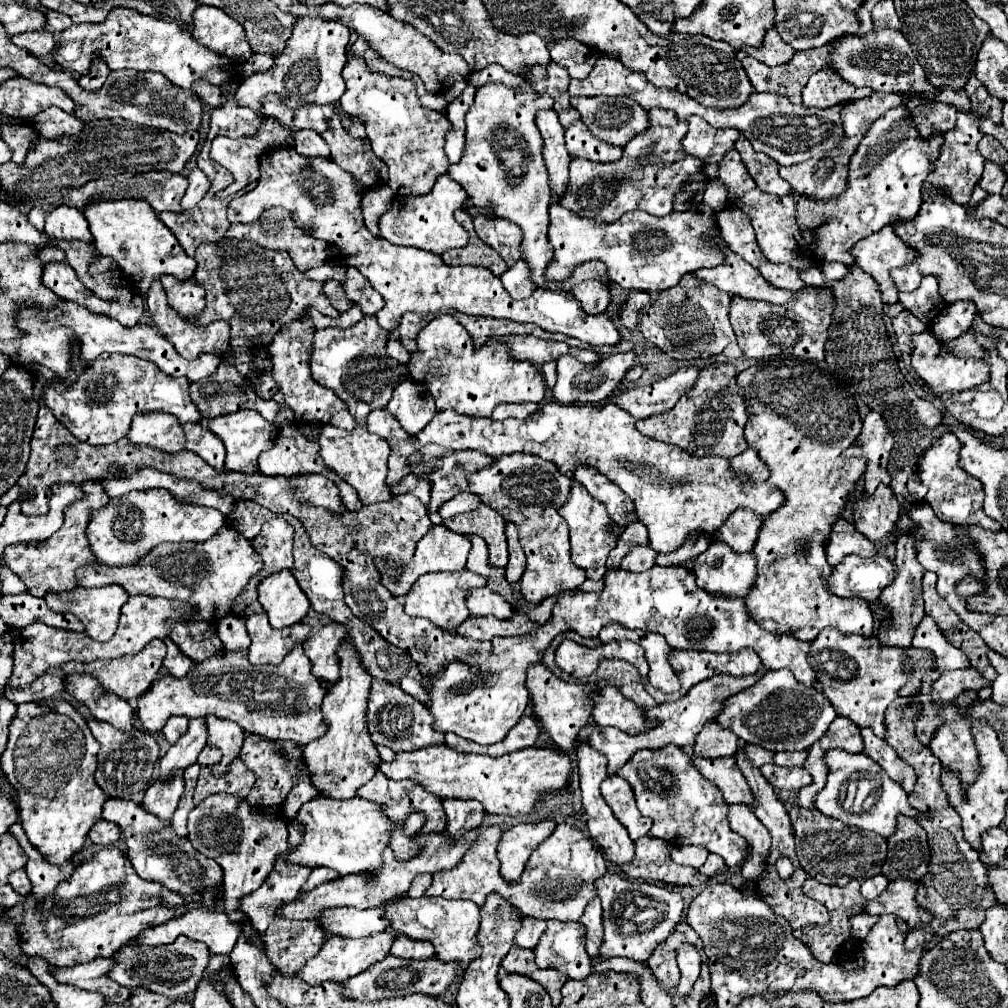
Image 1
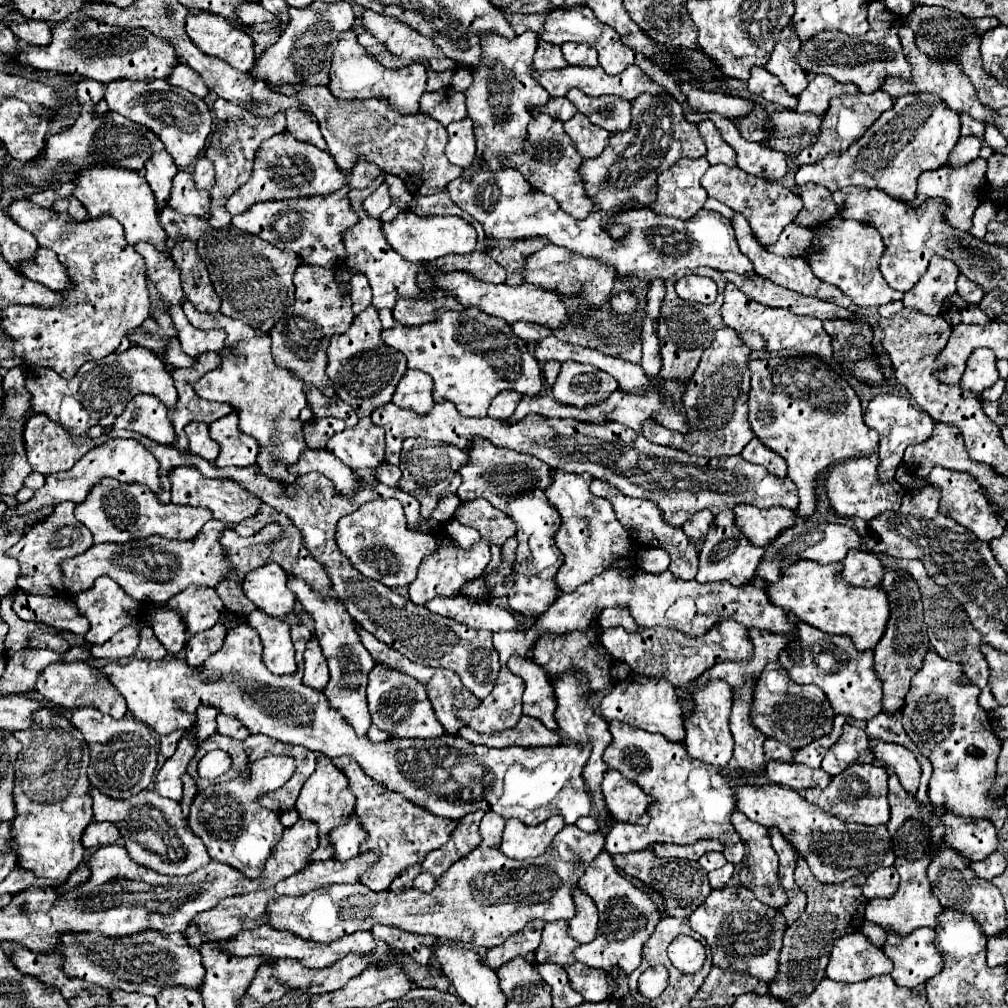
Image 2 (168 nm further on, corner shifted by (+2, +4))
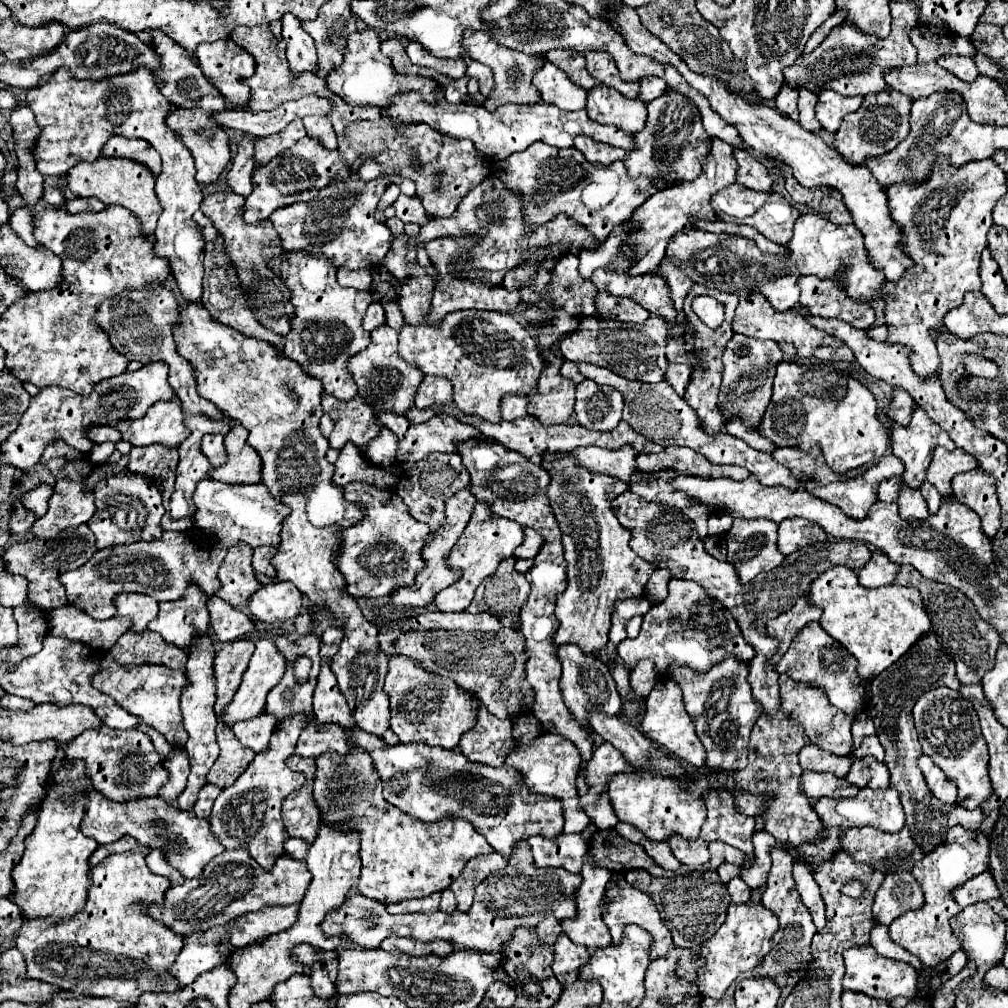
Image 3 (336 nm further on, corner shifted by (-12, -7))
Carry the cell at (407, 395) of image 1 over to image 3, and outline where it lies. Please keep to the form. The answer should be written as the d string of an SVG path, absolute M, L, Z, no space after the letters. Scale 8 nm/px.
M424 377L416 393L416 409L428 409L432 405L452 403L452 385L442 377Z

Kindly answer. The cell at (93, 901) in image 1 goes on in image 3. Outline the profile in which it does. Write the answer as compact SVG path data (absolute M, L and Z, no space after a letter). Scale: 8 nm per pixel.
M242 849L224 851L222 855L214 857L206 865L206 871L200 879L186 879L178 875L178 871L172 871L172 867L168 867L168 863L162 859L162 851L150 851L146 855L146 865L152 873L168 877L170 887L166 889L162 903L142 903L140 909L182 937L192 935L194 931L206 931L210 927L228 923L234 917L258 911L266 905L300 903L312 877L304 859L294 859L292 855L284 853L272 871L262 871L258 863L250 859L250 853Z

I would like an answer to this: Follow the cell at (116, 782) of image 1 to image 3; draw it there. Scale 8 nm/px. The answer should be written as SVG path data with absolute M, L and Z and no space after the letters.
M100 725L98 729L88 729L72 739L66 747L66 759L68 751L72 751L76 759L86 761L86 771L94 783L94 789L118 803L140 797L156 797L158 791L168 783L168 771L162 765L162 757L156 753L150 737L138 729L118 731Z

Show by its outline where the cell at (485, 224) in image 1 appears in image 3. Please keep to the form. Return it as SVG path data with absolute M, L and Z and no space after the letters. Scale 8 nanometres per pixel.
M566 253L566 255L562 255L554 261L554 267L550 269L550 283L546 285L546 291L542 291L542 293L532 291L532 285L526 283L518 289L518 293L520 293L520 299L524 303L534 303L542 309L562 307L566 313L570 313L574 317L588 317L588 315L596 313L596 303L594 301L596 301L598 289L594 287L592 281L580 279L580 275L578 275L578 255L572 255L572 253Z

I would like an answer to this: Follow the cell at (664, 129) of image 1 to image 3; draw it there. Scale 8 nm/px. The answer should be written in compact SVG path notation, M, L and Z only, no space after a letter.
M666 91L666 95L650 101L646 109L648 109L646 127L638 135L634 135L634 147L638 151L632 149L624 161L628 175L654 177L666 183L696 179L702 171L704 159L710 153L712 141L702 127L698 107L694 105L694 101L690 101L680 93Z

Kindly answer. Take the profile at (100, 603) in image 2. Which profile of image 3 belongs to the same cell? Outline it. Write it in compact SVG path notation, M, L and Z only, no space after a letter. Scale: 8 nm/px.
M120 593L114 597L118 617L128 617L132 621L132 633L144 633L148 623L158 615L158 603L142 593Z

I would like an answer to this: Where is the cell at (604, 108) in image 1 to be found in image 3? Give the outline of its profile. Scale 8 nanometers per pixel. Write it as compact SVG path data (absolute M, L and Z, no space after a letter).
M596 85L590 89L586 111L592 121L604 125L616 125L622 131L636 135L646 125L646 107L638 99L618 95L612 87Z

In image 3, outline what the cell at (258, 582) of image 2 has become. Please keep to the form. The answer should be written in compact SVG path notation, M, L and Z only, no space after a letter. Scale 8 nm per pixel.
M272 581L250 597L252 615L270 625L294 621L300 615L300 609L302 593L290 581Z

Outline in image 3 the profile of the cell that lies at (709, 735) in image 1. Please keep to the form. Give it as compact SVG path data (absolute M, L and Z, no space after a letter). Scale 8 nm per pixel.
M724 659L706 675L698 675L686 667L678 667L678 671L672 675L672 679L680 683L684 691L684 705L696 725L702 745L706 747L706 767L710 771L734 773L748 763L748 735L756 719L762 715L762 709L750 695L746 675L748 663L738 663L736 659Z

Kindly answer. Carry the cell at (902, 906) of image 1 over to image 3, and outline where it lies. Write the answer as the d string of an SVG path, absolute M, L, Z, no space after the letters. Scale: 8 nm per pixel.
M954 825L946 833L946 839L930 855L924 855L924 859L920 859L914 865L912 875L920 883L926 903L922 909L904 913L888 925L892 941L902 945L912 955L916 955L922 961L922 965L926 965L926 967L934 967L934 965L942 963L944 959L948 959L948 955L952 955L952 951L960 949L960 941L952 933L950 923L948 923L950 917L954 917L962 911L962 907L954 901L952 891L962 887L974 875L986 871L988 867L990 867L990 841L988 841L988 837L984 833L968 831L962 825Z

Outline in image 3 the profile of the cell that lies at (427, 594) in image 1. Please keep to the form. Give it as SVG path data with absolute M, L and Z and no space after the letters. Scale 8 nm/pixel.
M476 503L474 513L470 517L470 523L466 525L466 529L460 535L460 539L456 541L456 545L450 549L446 563L448 563L448 567L460 571L462 577L456 583L452 583L450 587L442 589L434 597L434 605L438 611L464 611L470 605L476 587L488 575L492 575L506 557L510 557L514 553L518 543L522 543L524 535L522 535L522 527L518 523L504 519L504 517L490 519L490 515L494 515L494 513L484 503Z

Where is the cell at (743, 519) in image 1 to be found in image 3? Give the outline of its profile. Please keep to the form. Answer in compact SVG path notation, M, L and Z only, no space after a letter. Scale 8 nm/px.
M792 517L784 519L778 529L778 551L784 555L790 555L792 551L798 551L800 547L808 543L826 541L826 533L820 525L810 523L808 519Z

